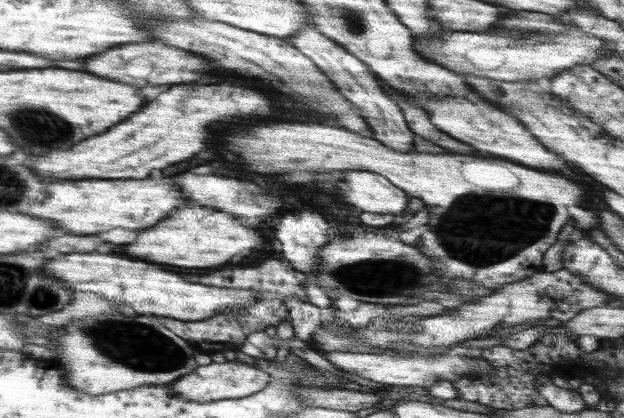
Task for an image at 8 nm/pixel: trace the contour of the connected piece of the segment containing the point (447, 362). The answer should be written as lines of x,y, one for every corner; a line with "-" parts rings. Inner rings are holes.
461,344
451,345
448,351
440,355
394,355
394,354
374,354
364,352
328,352
326,360
344,371
355,373
362,378
368,378
384,385
396,386
420,386
429,389
438,380
454,383
462,376
474,377
480,374
490,374
492,367
490,363
482,357
482,349
468,348

